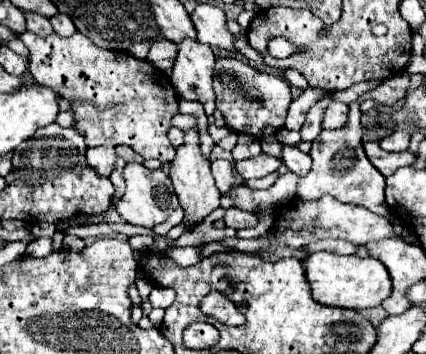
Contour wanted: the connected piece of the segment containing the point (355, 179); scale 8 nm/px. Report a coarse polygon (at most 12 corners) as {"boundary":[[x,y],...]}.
{"boundary":[[358,102],[348,128],[322,130],[296,196],[324,194],[390,218],[384,176],[362,148]]}

